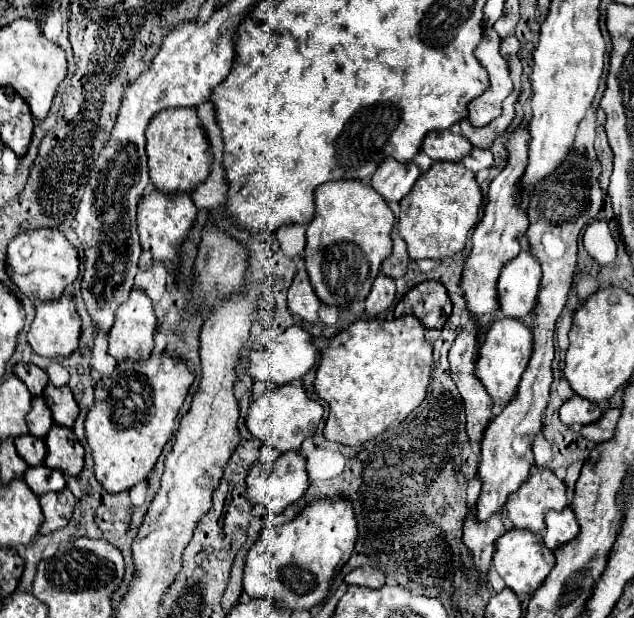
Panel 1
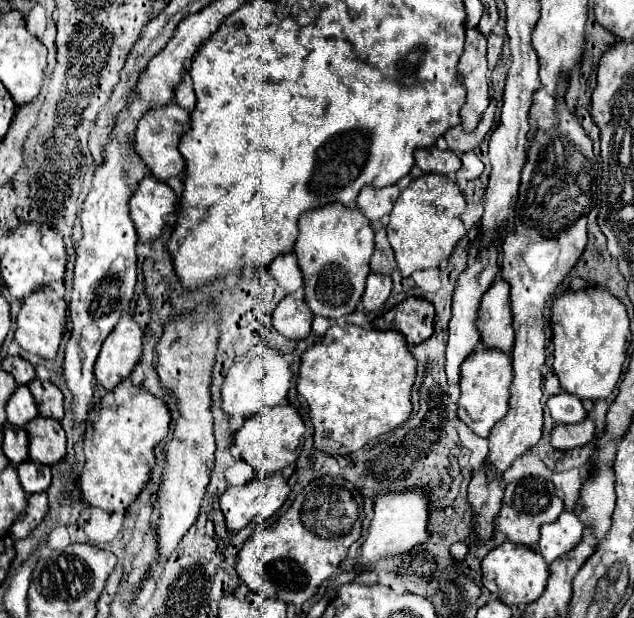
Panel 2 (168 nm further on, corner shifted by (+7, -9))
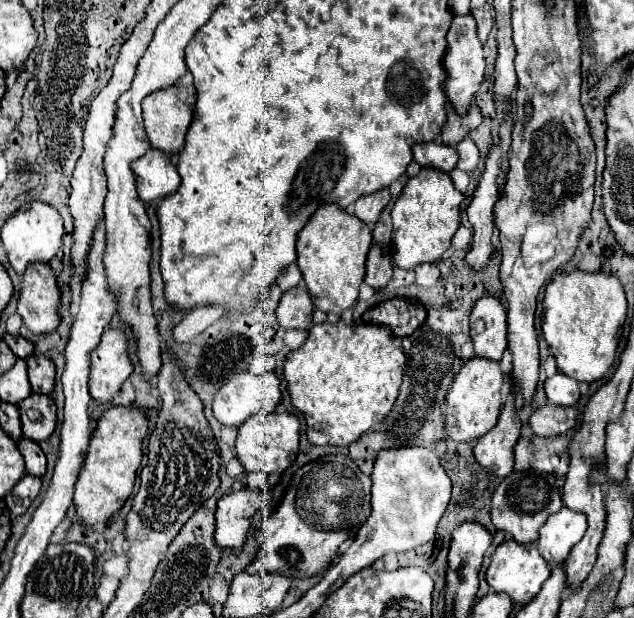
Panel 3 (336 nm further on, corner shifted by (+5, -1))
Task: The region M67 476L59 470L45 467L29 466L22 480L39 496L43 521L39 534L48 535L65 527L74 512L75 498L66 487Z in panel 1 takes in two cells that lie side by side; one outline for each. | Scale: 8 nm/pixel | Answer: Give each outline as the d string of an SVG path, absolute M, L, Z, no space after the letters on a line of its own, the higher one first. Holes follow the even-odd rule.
M45 464L39 466L29 466L24 472L22 480L32 489L36 496L52 491L61 491L66 487L67 476L59 470L52 470L45 467Z
M67 487L61 491L52 491L39 496L43 521L39 534L48 535L65 527L74 512L75 498Z

